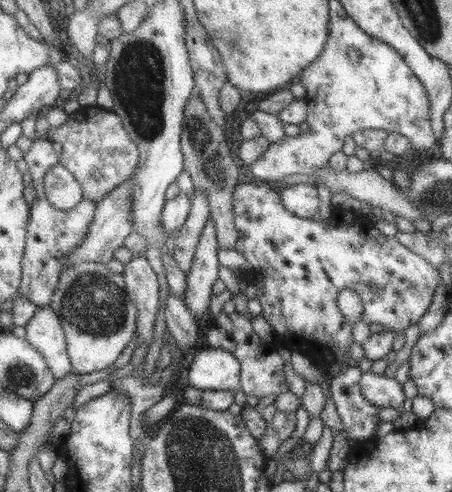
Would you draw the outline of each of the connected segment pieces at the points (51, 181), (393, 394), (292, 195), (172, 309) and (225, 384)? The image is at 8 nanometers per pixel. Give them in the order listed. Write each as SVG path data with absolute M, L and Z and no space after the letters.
M62 164L50 170L45 189L50 202L63 211L75 209L84 199L82 183Z
M372 371L364 372L360 386L364 398L378 408L400 409L406 401L403 386L396 381L396 378L374 374Z
M308 183L282 185L281 197L283 205L300 218L317 217L321 207L317 187Z
M173 294L168 295L164 318L167 330L177 342L180 350L188 350L198 340L198 322L195 316L186 308L182 298Z
M223 348L195 352L188 372L189 387L199 390L240 390L240 362Z

